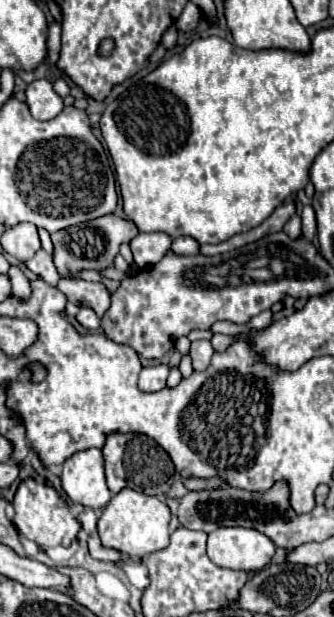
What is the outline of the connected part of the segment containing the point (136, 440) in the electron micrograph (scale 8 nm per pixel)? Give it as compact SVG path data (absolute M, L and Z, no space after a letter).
M112 433L106 437L102 447L104 463L106 463L106 481L108 489L116 495L124 487L142 491L146 495L156 495L160 499L166 497L170 485L174 483L174 463L170 455L148 435L142 433Z

